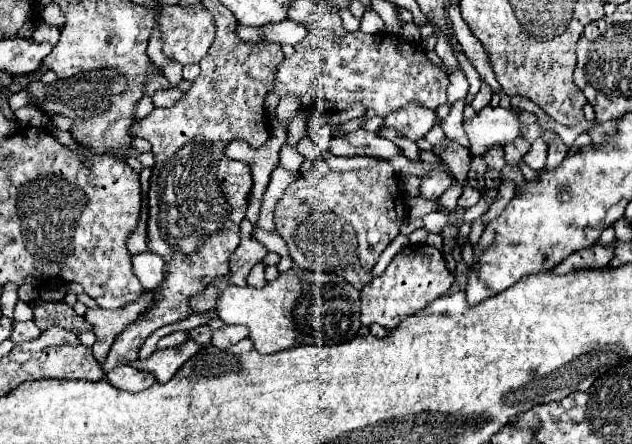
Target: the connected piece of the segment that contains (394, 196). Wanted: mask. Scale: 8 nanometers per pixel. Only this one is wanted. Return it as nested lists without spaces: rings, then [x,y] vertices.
[[[380,160],[364,170],[330,170],[322,178],[300,174],[276,202],[276,230],[288,244],[294,266],[332,272],[346,278],[356,290],[372,280],[372,268],[386,246],[398,236],[406,206],[394,168]]]

